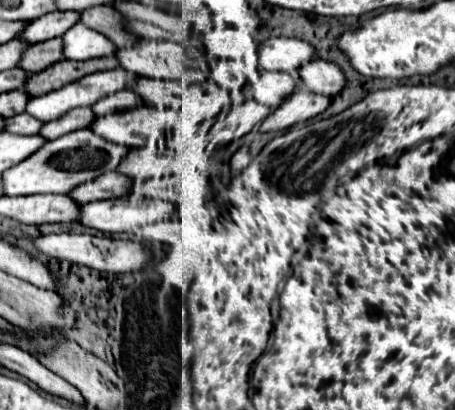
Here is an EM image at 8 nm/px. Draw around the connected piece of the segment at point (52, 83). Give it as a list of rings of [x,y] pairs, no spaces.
[[[106,56],[106,58],[94,58],[94,60],[84,60],[84,62],[76,62],[76,60],[62,60],[38,74],[32,74],[26,82],[26,92],[30,96],[42,96],[46,92],[58,90],[64,84],[76,82],[88,74],[100,72],[100,70],[112,70],[118,68],[118,60],[116,56]]]

